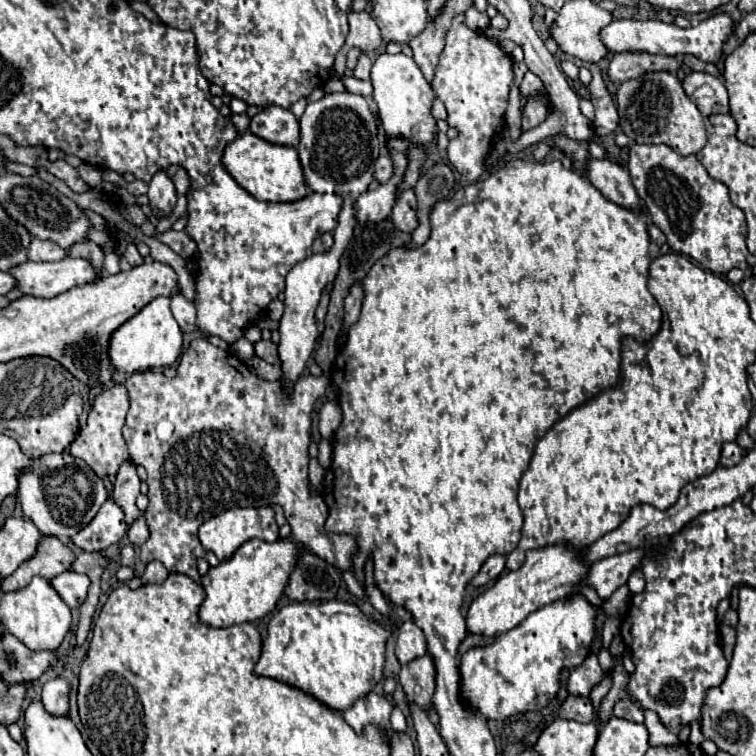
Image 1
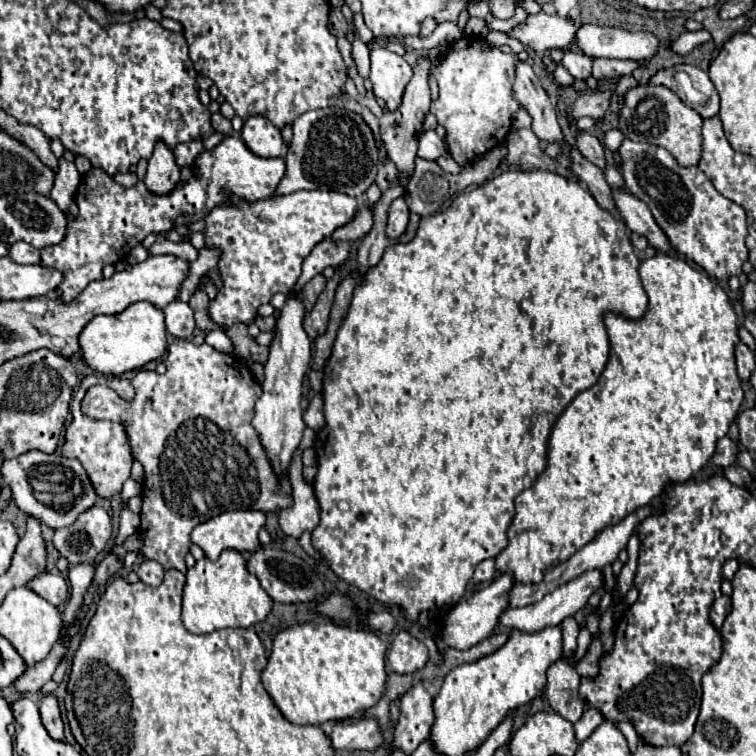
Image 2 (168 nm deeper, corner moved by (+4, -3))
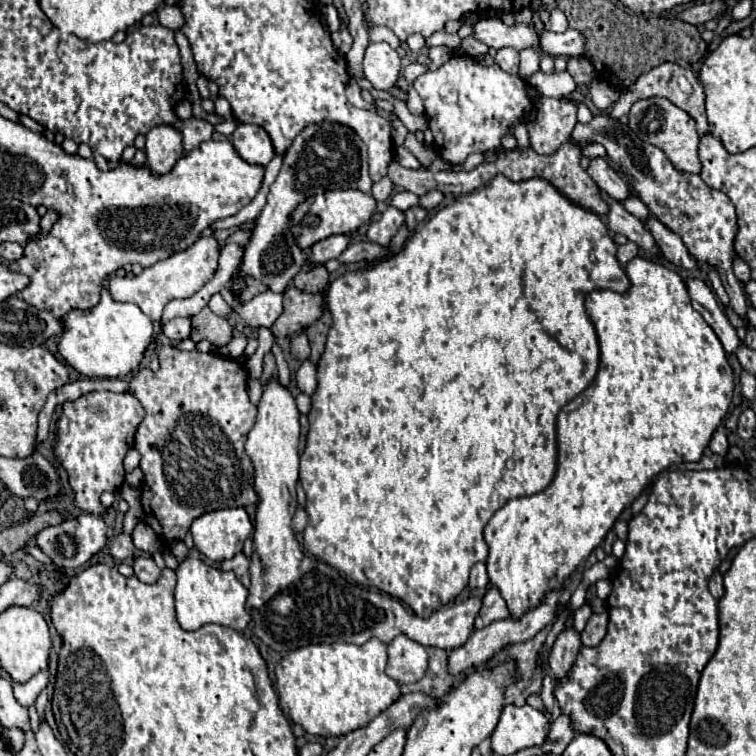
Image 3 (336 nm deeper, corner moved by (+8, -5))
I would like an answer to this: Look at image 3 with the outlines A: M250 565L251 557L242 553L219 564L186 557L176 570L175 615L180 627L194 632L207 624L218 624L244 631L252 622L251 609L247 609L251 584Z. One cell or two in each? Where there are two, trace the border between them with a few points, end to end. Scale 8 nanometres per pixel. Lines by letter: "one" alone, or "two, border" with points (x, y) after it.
A: two, border (218, 564), (222, 569), (232, 571), (235, 577), (248, 589)

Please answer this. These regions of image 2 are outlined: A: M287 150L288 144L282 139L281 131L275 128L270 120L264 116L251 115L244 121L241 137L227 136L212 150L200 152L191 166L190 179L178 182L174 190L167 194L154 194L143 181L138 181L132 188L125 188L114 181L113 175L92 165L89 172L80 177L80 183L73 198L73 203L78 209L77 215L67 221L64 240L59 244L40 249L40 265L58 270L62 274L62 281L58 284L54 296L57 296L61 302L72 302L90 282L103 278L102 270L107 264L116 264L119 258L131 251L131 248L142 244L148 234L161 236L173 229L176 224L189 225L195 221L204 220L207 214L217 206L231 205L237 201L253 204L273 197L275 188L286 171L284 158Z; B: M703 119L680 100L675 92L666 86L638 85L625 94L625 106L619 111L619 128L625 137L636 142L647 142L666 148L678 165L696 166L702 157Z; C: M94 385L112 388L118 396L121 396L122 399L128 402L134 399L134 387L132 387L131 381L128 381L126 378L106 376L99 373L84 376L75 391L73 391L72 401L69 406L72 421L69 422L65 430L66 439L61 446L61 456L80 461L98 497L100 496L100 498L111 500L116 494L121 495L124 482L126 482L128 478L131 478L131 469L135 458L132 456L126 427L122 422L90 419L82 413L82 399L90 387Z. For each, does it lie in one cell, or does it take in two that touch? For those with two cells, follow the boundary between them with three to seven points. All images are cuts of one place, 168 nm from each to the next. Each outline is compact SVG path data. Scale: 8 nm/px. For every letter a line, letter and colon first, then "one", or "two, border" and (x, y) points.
A: two, border (241, 137), (243, 143), (253, 153), (262, 157), (281, 157), (283, 159)
B: one
C: one

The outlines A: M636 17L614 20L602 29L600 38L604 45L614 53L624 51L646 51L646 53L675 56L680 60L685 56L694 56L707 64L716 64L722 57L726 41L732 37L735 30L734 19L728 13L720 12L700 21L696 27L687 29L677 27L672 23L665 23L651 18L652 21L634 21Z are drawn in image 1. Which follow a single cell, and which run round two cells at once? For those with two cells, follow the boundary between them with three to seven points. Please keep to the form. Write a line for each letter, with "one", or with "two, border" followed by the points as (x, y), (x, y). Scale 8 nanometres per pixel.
A: one

